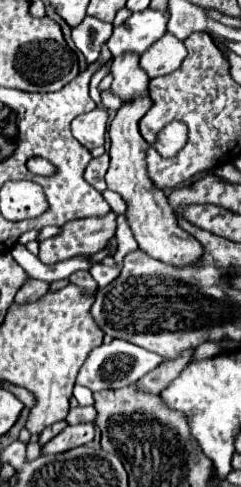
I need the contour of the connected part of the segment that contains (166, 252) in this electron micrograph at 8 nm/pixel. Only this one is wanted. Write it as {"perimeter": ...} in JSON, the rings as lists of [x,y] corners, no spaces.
{"perimeter":[[[150,99],[124,103],[122,109],[116,113],[116,119],[110,123],[108,133],[112,139],[112,147],[108,151],[110,169],[106,173],[106,183],[108,183],[108,189],[120,193],[122,199],[126,201],[128,205],[126,221],[142,251],[170,265],[190,265],[200,259],[202,245],[178,225],[174,211],[166,201],[166,193],[160,191],[160,187],[156,187],[152,179],[148,179],[148,173],[146,173],[146,147],[148,145],[144,143],[144,137],[138,131],[138,121],[150,107],[152,107]]]}

